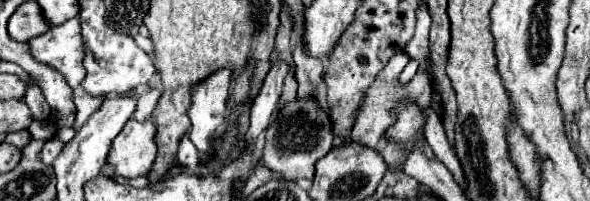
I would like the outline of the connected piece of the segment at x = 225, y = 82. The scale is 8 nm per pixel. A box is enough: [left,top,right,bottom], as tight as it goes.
[187,69,231,155]

